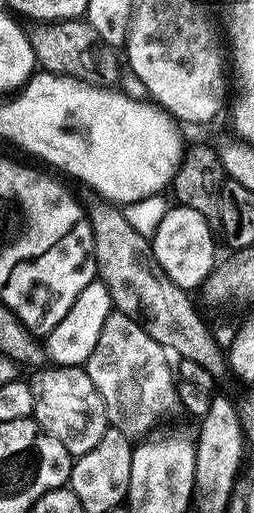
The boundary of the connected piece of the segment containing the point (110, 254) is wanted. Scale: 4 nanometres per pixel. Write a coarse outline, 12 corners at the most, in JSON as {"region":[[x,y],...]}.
{"region":[[82,187],[96,275],[147,334],[221,382],[227,356],[150,237]]}

